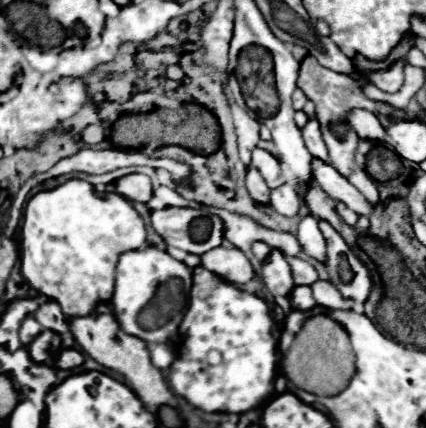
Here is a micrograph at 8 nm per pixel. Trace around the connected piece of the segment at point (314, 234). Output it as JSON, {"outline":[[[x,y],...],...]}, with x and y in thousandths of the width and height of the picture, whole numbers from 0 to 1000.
{"outline":[[[718,505],[704,528],[700,528],[700,565],[709,575],[709,584],[728,598],[742,603],[746,612],[765,612],[765,565],[761,551],[746,533],[746,514],[732,505]]]}

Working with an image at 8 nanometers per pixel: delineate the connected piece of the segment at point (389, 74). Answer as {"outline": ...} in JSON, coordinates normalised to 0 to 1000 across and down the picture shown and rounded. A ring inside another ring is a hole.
{"outline":[[[934,140],[925,145],[920,154],[911,154],[906,164],[878,164],[864,173],[869,192],[878,192],[892,210],[911,210],[911,215],[925,215],[925,210],[939,210],[944,192],[948,192],[948,164],[953,154],[953,140]]]}

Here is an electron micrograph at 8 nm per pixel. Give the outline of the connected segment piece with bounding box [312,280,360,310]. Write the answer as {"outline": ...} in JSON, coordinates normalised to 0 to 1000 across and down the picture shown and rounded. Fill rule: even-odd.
{"outline":[[[751,654],[737,659],[732,682],[742,706],[770,724],[845,724],[836,706],[826,706],[822,696],[808,696],[775,659],[751,659]]]}

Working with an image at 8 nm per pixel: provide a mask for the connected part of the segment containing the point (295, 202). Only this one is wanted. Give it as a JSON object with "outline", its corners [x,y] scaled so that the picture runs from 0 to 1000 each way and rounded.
{"outline":[[[667,430],[667,435],[648,439],[648,444],[638,444],[634,481],[662,505],[695,505],[700,486],[704,486],[704,458],[685,435]]]}

